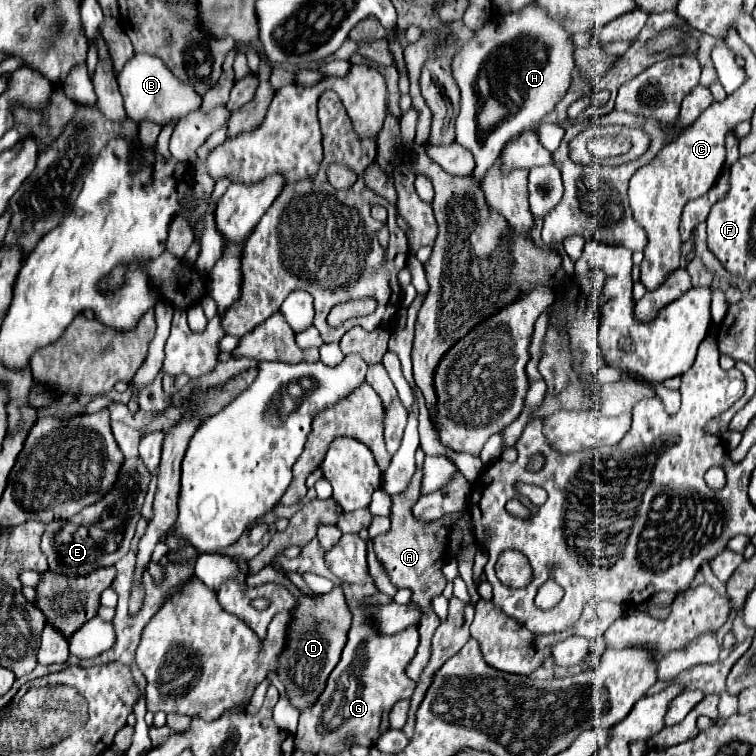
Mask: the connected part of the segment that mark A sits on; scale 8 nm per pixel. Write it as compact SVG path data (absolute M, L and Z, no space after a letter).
M416 467L416 471L410 482L410 486L392 496L392 528L388 534L382 534L378 538L372 540L374 544L374 554L380 560L380 564L384 566L390 582L396 588L408 588L412 590L412 598L410 602L414 602L420 610L420 622L418 622L418 632L420 632L420 643L412 662L406 668L407 676L410 676L414 682L418 682L422 670L425 668L430 658L430 640L434 636L434 630L438 628L440 620L436 616L436 612L432 610L432 600L436 596L442 594L444 586L446 586L446 578L442 574L442 566L450 560L448 554L448 536L450 536L450 528L454 522L454 516L444 516L440 520L434 522L418 522L412 514L412 506L420 497L421 483L423 472Z

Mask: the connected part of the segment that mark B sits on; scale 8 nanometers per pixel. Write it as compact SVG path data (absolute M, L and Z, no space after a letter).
M134 54L118 72L118 86L124 98L126 116L134 122L150 120L162 126L174 120L176 116L186 116L188 112L200 108L200 96L194 94L194 90L184 82L178 82L178 78L170 74L164 62L150 54Z

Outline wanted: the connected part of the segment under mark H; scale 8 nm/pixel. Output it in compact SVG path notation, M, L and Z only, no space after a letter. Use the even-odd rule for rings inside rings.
M536 2L528 4L526 8L518 12L492 12L488 22L474 32L474 36L460 46L456 56L452 58L452 74L454 82L460 88L460 112L456 116L456 142L466 146L476 160L476 168L472 176L476 180L482 180L486 170L494 164L498 154L502 152L504 144L514 138L516 134L534 128L548 112L554 110L554 106L564 98L570 82L572 82L572 68L574 68L574 50L576 42L572 34L560 26L554 18L546 14ZM488 102L498 102L500 116L492 118L488 128L482 128L482 114L488 106Z

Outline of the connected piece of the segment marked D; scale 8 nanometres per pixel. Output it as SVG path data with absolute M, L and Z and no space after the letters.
M272 566L262 568L254 576L248 576L246 582L250 586L260 586L264 582L282 582L298 596L298 606L292 610L292 622L288 628L286 648L280 654L278 678L286 686L286 694L288 694L288 700L292 702L292 706L296 706L298 710L304 710L304 708L312 706L316 702L316 698L322 694L326 680L328 680L330 672L334 670L334 666L338 664L342 648L346 644L352 614L346 608L344 592L342 592L342 588L336 586L326 596L306 598L298 588L294 588L294 584L288 578L284 578L280 572L272 570Z

